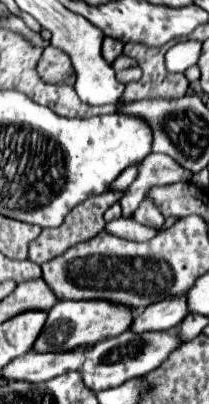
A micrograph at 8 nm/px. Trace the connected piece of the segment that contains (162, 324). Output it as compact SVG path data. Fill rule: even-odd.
M186 294L180 296L168 296L166 300L160 300L156 304L150 304L144 308L144 312L136 314L134 324L130 330L134 332L146 332L146 330L172 330L176 328L184 316L190 314Z

